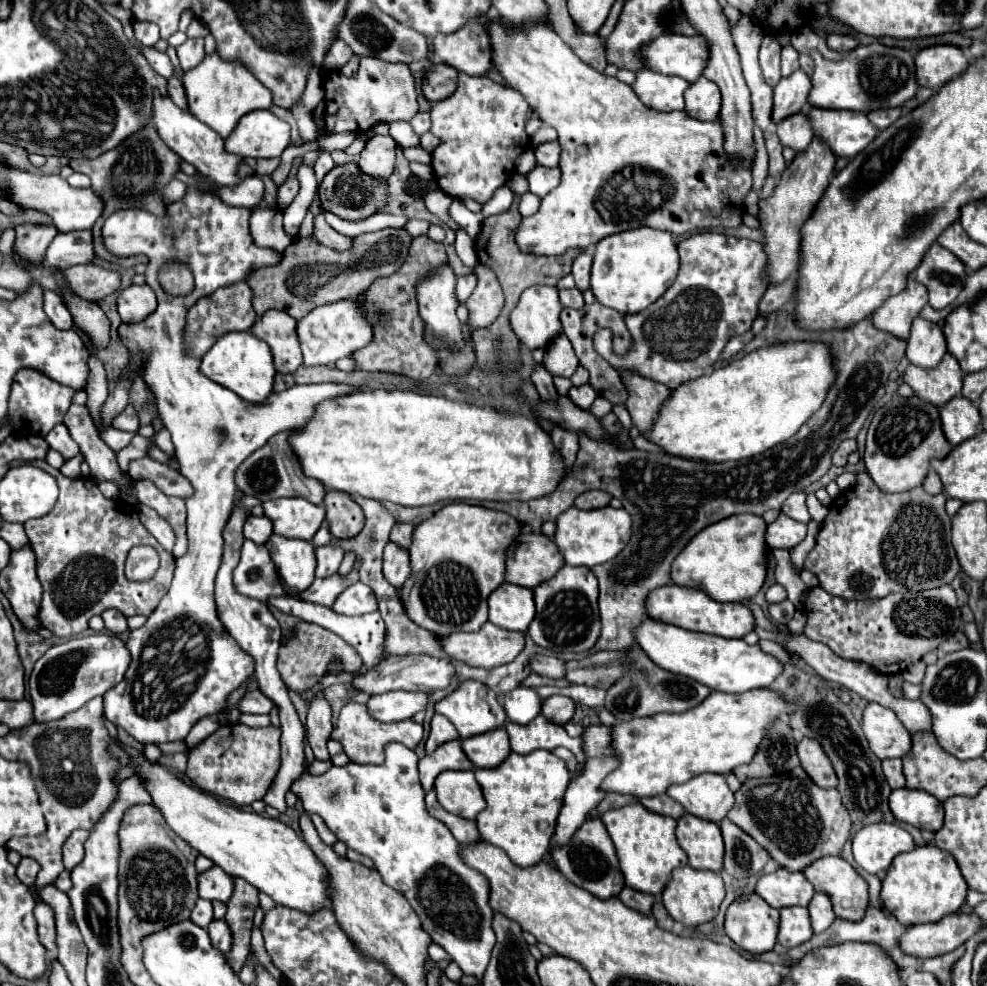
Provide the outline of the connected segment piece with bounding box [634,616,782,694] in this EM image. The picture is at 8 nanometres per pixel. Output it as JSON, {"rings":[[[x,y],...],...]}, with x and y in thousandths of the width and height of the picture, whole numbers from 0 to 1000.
{"rings":[[[652,625],[650,631],[642,637],[642,649],[669,677],[699,686],[727,702],[750,704],[762,698],[772,698],[792,682],[792,673],[784,665],[774,663],[768,653],[758,655],[754,649],[738,649],[732,645],[699,641],[683,633],[671,633],[659,625]]]}

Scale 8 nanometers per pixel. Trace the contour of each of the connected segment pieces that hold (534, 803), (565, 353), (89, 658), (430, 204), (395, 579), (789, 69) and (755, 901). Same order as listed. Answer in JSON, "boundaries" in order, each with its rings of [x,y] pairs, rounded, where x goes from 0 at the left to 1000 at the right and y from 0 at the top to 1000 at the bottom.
{"boundaries":[[[[541,761],[531,767],[517,763],[509,777],[503,777],[501,781],[480,781],[480,785],[494,815],[482,828],[488,852],[509,860],[525,878],[541,878],[551,872],[578,793],[573,773],[555,761]]],[[[567,339],[557,351],[553,351],[549,369],[559,381],[578,383],[584,377],[586,363],[582,359],[582,353],[578,351],[578,345],[571,339]]],[[[93,643],[73,647],[59,655],[53,655],[36,673],[30,684],[30,708],[34,716],[34,732],[53,732],[69,722],[83,718],[89,710],[105,706],[116,698],[132,673],[132,661],[126,651],[111,643]]],[[[440,193],[440,195],[434,195],[432,199],[430,199],[430,203],[432,203],[432,211],[436,211],[444,221],[446,221],[446,225],[450,227],[450,229],[454,229],[456,233],[460,233],[460,235],[464,235],[466,233],[466,229],[456,221],[456,217],[454,217],[454,211],[456,211],[456,207],[458,207],[458,199],[454,199],[452,195],[448,195],[448,193]]],[[[393,550],[389,556],[389,584],[399,596],[407,596],[415,584],[415,568],[413,560]]],[[[798,45],[792,49],[792,61],[790,61],[790,67],[792,67],[792,77],[800,77],[802,73],[806,73],[811,67],[809,67],[809,53]]],[[[768,907],[750,909],[736,925],[736,947],[760,968],[778,966],[786,957],[788,923],[778,919]]]]}

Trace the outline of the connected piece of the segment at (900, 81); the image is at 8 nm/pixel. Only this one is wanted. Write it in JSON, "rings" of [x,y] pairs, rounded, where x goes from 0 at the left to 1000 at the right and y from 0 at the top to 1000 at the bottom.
{"rings":[[[819,27],[806,30],[801,37],[801,46],[815,55],[821,55],[825,59],[825,75],[823,75],[823,91],[819,97],[819,103],[823,108],[831,108],[831,110],[849,110],[849,112],[873,112],[873,114],[881,114],[881,112],[898,112],[898,110],[908,110],[914,108],[918,101],[928,97],[930,91],[930,83],[928,83],[928,75],[926,75],[926,57],[920,51],[914,49],[902,49],[896,45],[879,45],[879,47],[869,47],[863,53],[857,55],[845,55],[839,47],[837,41],[833,37],[829,37],[827,32],[823,32]]]}

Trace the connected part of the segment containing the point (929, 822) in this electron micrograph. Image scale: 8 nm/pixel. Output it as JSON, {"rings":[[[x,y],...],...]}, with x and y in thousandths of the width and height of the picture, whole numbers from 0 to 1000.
{"rings":[[[910,799],[902,805],[902,822],[908,832],[932,842],[952,842],[956,836],[954,813],[934,801]]]}

